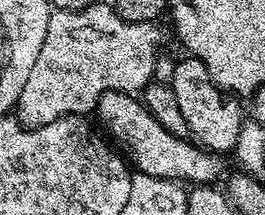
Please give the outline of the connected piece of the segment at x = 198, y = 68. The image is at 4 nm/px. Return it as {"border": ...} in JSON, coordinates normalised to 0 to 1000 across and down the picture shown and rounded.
{"border":[[[721,260],[683,265],[657,316],[645,386],[649,423],[672,465],[672,507],[702,553],[713,628],[755,679],[792,702],[875,707],[898,651],[928,530],[906,516],[887,451],[853,447],[849,423],[808,391],[792,335],[777,335],[777,298]]]}

